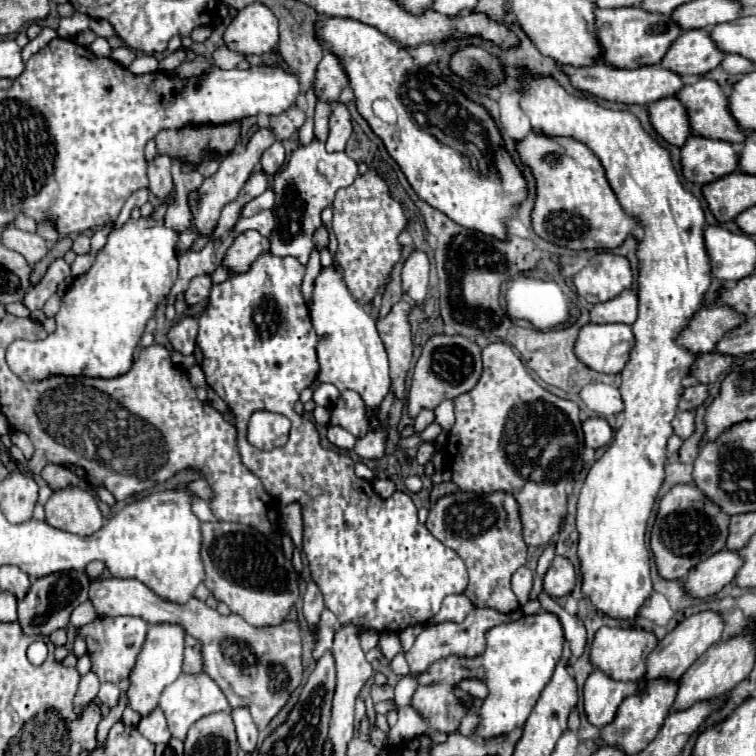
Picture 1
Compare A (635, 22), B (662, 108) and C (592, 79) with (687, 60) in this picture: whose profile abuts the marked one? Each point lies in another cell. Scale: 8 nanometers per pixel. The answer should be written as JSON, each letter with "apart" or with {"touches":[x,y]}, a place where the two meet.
{"A":{"touches":[671,46]},"B":"apart","C":{"touches":[673,69]}}

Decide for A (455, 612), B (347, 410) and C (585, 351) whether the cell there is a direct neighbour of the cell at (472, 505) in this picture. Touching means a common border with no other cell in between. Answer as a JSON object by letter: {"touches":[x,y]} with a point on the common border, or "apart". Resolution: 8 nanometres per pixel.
{"A":{"touches":[469,599]},"B":"apart","C":"apart"}

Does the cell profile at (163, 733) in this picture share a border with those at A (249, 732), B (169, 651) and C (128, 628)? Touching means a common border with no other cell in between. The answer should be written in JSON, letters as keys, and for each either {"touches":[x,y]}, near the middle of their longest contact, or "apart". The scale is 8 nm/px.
{"A":"apart","B":{"touches":[150,711]},"C":"apart"}

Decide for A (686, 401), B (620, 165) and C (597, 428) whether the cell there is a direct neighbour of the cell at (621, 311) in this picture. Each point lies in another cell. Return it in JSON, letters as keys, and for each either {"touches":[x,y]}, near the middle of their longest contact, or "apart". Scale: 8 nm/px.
{"A":"apart","B":{"touches":[637,305]},"C":"apart"}

